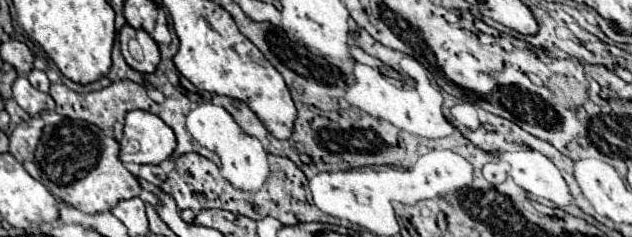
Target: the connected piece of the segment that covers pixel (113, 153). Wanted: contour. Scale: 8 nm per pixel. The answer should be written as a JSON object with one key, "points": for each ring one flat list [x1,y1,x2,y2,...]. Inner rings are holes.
{"points":[[63,120,61,124,55,126,45,126,41,142,35,152,35,164,41,170,41,184,59,200,67,202,69,206,87,212,87,214,97,214,97,212,109,212,119,200,135,198,141,194,139,180,123,166,123,162,117,158,119,156,119,144,115,138,103,134,103,130,91,122,85,120]]}

